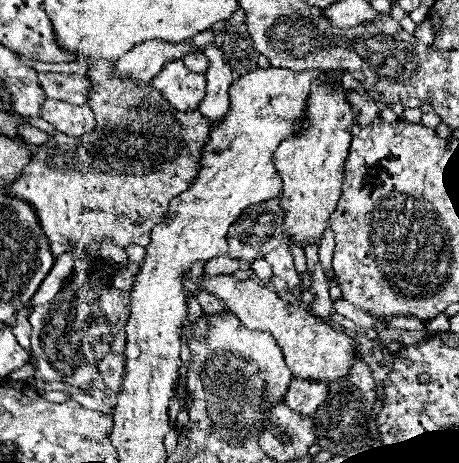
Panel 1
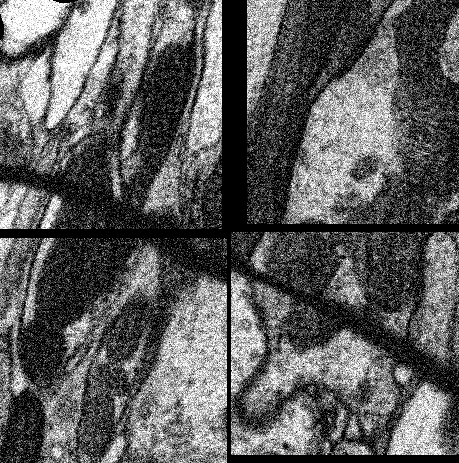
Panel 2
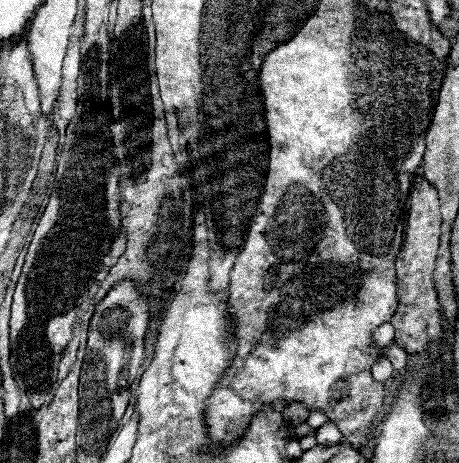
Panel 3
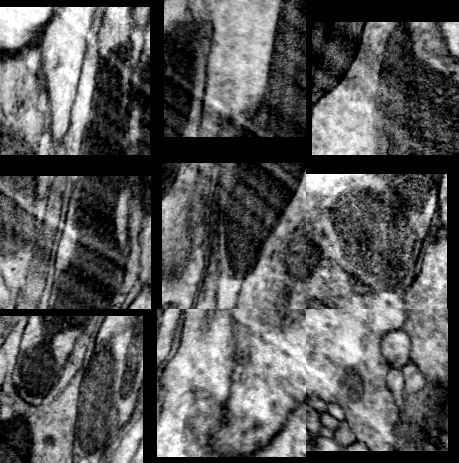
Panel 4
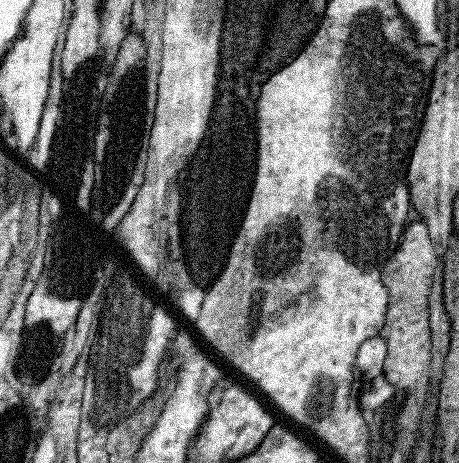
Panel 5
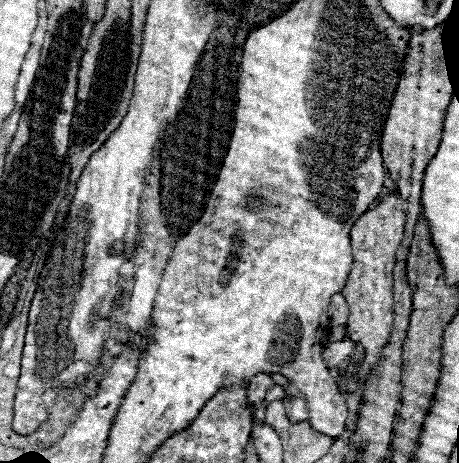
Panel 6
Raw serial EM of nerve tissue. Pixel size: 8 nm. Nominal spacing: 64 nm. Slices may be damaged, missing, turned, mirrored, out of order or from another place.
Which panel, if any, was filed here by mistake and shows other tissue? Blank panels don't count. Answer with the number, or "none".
1

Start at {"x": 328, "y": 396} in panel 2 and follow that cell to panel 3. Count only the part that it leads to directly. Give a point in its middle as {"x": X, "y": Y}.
{"x": 296, "y": 414}

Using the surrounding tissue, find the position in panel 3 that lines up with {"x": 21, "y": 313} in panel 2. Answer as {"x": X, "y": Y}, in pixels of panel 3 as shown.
{"x": 10, "y": 311}

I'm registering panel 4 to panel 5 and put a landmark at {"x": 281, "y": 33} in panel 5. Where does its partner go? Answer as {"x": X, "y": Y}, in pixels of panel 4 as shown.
{"x": 328, "y": 62}

